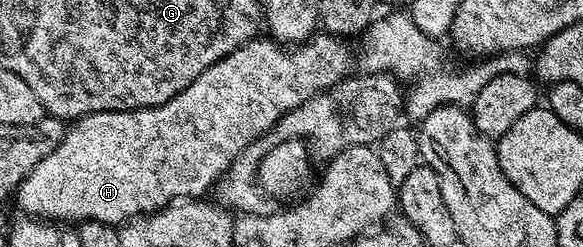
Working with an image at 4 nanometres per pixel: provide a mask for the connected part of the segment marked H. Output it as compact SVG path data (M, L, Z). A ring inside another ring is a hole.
M316 35L290 51L274 40L266 40L247 41L240 49L233 51L225 59L213 63L201 75L197 75L193 84L185 87L185 91L181 91L165 103L154 105L148 109L122 109L120 113L90 113L87 117L78 118L66 130L61 143L49 155L45 155L45 159L41 159L41 163L37 163L37 167L33 167L33 171L29 171L29 175L20 183L17 198L19 197L19 205L23 208L22 212L36 219L46 219L52 223L100 221L103 224L119 227L133 217L142 217L145 213L155 213L158 209L164 209L169 202L176 201L178 197L203 197L206 194L206 189L208 192L214 186L215 182L219 180L219 176L237 159L237 155L241 155L241 151L245 151L245 147L249 147L249 143L253 143L253 139L269 132L286 113L293 111L293 107L299 107L301 103L313 99L327 89L332 89L339 82L344 81L346 77L352 76L353 53L351 57L351 49L347 46L350 44L346 40L330 35Z

